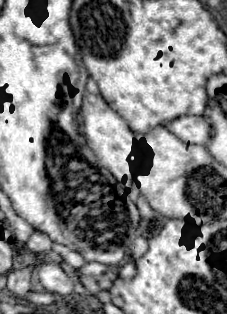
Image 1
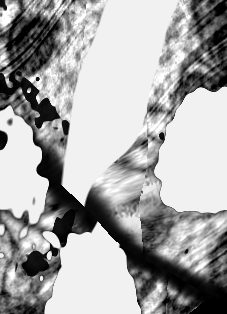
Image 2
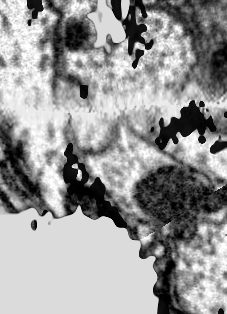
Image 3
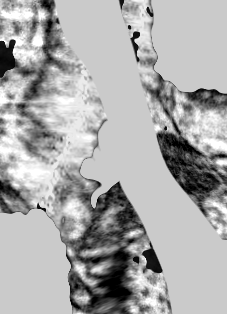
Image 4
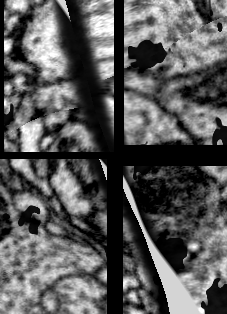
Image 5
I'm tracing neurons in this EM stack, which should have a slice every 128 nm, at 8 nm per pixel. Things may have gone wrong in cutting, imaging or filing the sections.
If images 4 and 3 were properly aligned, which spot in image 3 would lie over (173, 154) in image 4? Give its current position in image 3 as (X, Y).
(160, 190)

